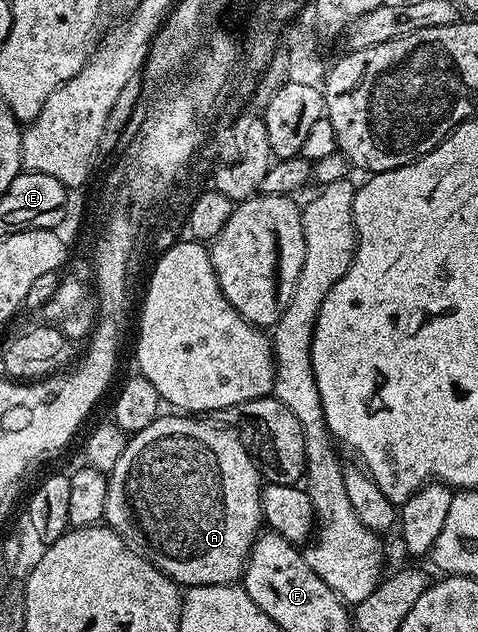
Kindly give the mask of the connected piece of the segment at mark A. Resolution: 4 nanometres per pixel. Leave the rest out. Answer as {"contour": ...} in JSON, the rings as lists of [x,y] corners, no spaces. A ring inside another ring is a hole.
{"contour":[[[170,414],[174,416],[159,415],[157,420],[152,421],[144,430],[133,433],[126,441],[124,454],[120,454],[120,462],[108,474],[108,498],[104,498],[105,527],[122,539],[134,552],[145,556],[147,560],[161,570],[165,576],[170,577],[179,586],[193,586],[195,584],[233,584],[241,581],[242,573],[246,570],[246,560],[250,557],[250,551],[254,545],[254,537],[263,527],[262,518],[262,490],[264,481],[262,473],[258,471],[258,465],[250,451],[242,444],[238,433],[229,428],[219,428],[213,422],[195,418],[190,414]]]}

